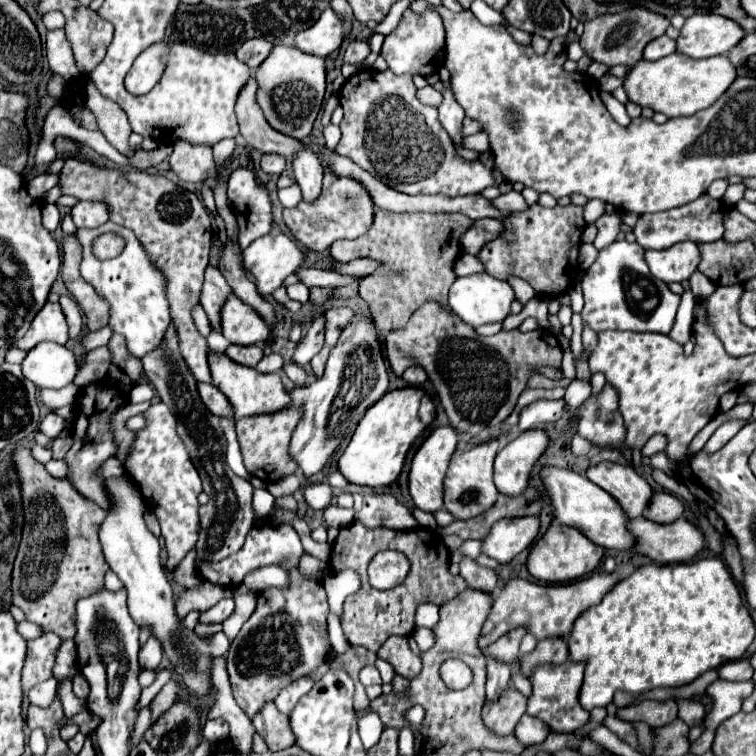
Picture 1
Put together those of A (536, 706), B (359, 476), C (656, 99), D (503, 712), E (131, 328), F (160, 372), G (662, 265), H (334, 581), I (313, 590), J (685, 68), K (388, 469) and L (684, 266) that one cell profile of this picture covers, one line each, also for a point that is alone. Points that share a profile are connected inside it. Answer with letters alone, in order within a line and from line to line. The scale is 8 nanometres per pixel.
A
B K
C J
D
E
F
G L
H
I

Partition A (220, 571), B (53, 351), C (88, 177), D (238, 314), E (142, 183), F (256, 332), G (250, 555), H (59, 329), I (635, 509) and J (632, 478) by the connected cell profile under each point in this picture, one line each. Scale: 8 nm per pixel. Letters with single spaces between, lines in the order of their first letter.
A G
B
C E
D F
H
I J

